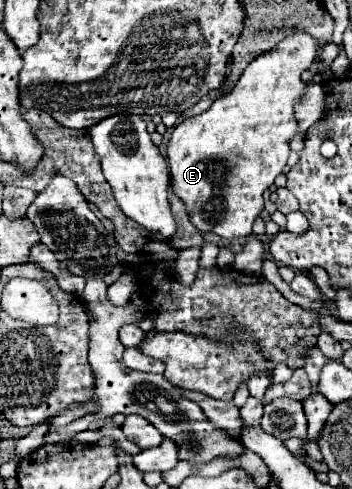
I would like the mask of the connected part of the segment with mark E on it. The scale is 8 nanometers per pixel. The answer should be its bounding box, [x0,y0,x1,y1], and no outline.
[166,33,320,239]

